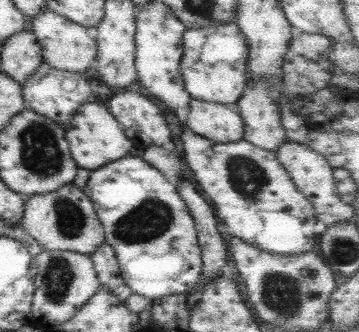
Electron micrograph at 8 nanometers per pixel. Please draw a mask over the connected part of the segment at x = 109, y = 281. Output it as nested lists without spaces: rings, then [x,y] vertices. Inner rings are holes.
[[[104,244],[90,253],[95,271],[97,272],[100,287],[106,287],[113,295],[119,297],[119,302],[125,304],[125,299],[130,297],[132,289],[122,278],[116,253],[111,246]]]

